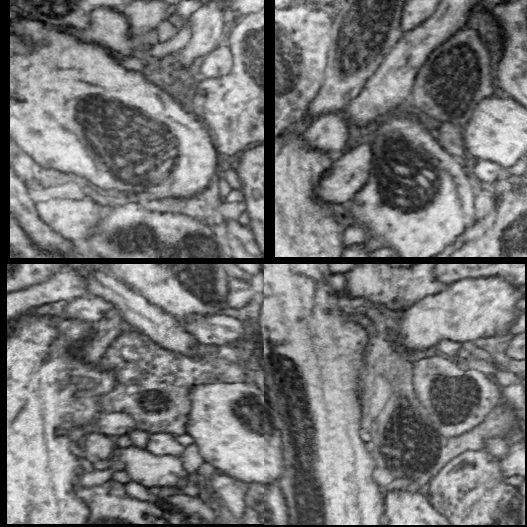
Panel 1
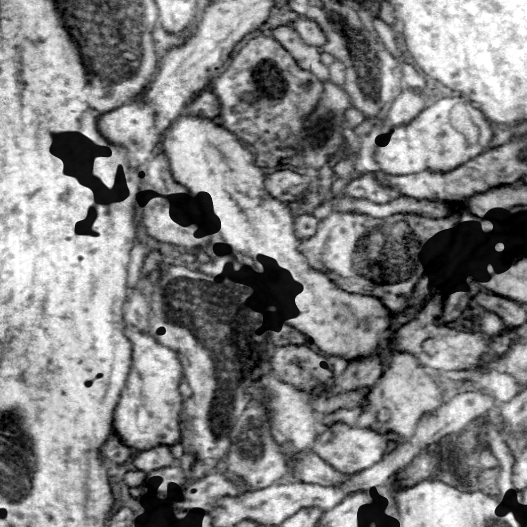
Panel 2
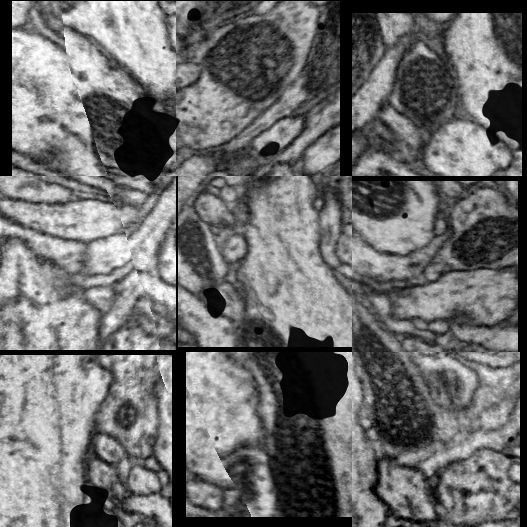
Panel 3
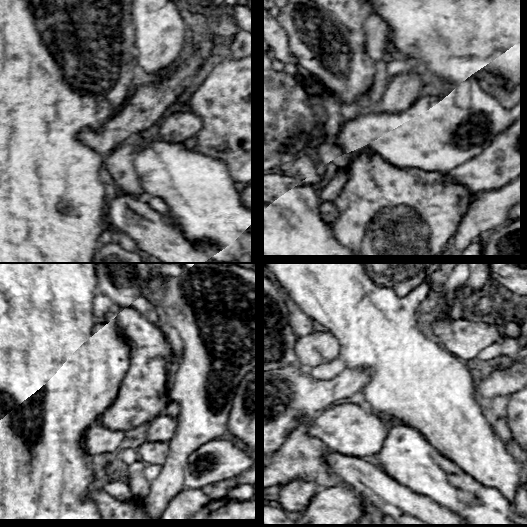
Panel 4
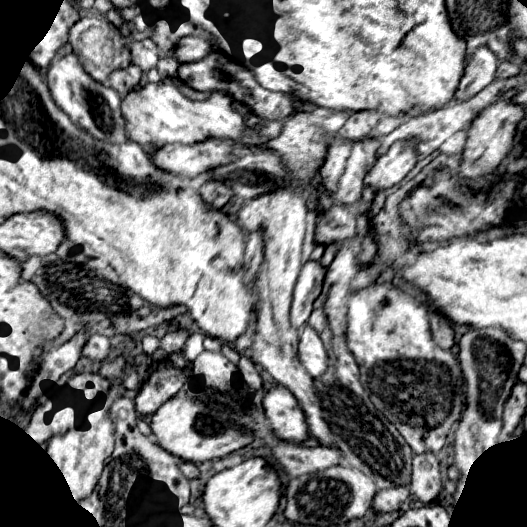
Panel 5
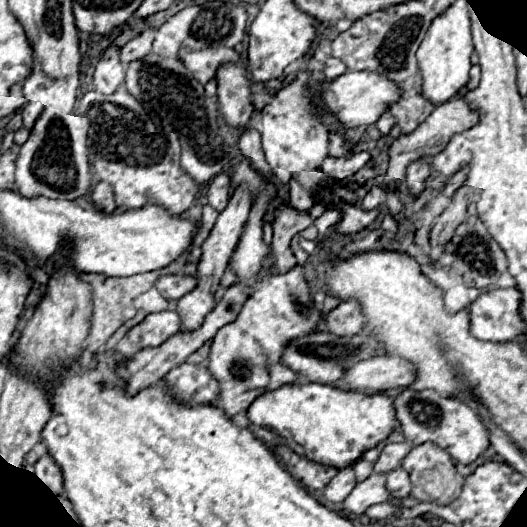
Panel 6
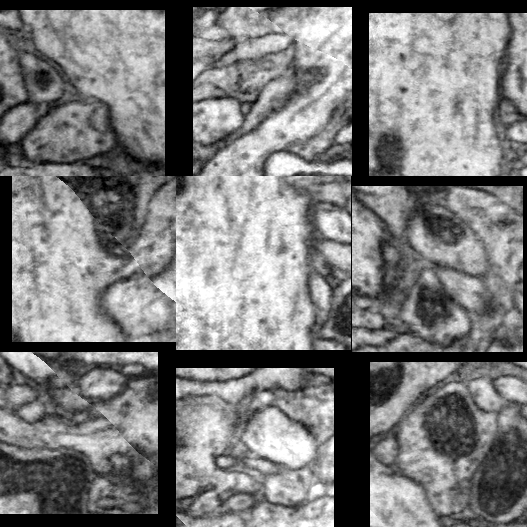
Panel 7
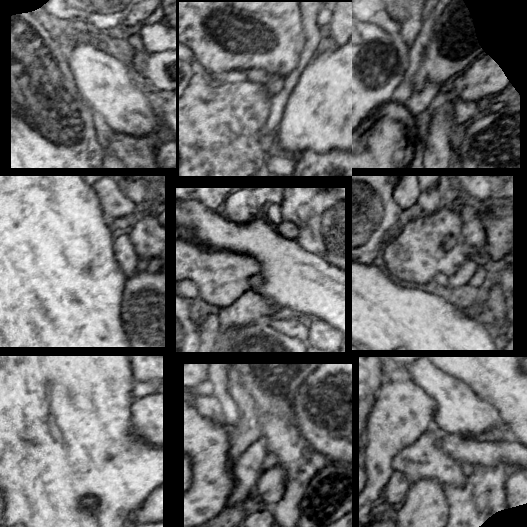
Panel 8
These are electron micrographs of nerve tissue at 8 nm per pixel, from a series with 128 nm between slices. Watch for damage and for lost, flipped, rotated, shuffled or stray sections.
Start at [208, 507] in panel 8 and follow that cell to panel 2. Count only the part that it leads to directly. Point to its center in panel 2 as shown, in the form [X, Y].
[148, 415]

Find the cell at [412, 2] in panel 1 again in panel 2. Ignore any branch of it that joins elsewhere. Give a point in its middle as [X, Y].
[309, 31]

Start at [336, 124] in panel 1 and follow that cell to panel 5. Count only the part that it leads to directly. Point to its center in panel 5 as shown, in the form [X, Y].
[313, 354]

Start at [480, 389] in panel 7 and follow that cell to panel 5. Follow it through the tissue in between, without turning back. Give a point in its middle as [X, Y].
[425, 480]

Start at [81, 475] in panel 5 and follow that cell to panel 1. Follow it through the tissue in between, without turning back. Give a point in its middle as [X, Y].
[466, 312]

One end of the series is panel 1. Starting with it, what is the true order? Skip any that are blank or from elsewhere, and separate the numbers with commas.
1, 3, 5, 6, 7, 2, 4, 8

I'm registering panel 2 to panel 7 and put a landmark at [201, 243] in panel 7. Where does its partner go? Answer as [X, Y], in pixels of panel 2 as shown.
[13, 234]

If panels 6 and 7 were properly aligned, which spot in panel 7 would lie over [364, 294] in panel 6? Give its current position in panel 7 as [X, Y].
[484, 195]

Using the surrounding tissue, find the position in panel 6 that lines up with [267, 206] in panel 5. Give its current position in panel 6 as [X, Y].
[272, 310]

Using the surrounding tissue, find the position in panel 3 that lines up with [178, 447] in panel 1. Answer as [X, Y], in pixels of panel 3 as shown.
[153, 475]

